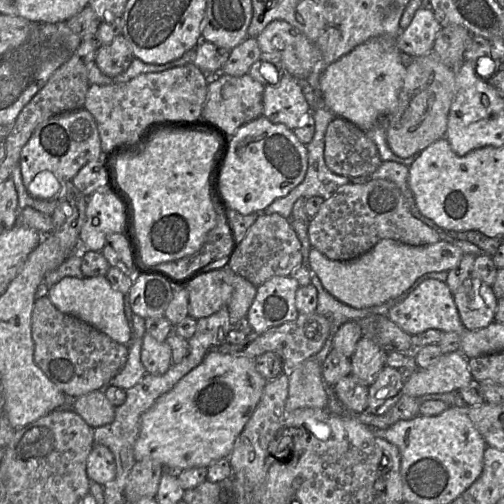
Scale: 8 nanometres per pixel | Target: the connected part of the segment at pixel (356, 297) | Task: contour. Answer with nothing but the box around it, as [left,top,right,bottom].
[309,239,464,308]

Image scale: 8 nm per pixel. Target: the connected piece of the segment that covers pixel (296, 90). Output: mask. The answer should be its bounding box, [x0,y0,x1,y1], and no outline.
[262,73,310,131]

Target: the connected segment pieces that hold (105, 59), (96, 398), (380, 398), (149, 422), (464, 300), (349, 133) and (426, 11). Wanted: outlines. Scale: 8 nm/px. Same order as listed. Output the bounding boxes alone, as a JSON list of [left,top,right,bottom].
[[95,34,133,77],[73,389,115,428],[366,365,403,415],[134,351,267,470],[453,277,498,330],[324,117,383,176],[396,5,442,57]]

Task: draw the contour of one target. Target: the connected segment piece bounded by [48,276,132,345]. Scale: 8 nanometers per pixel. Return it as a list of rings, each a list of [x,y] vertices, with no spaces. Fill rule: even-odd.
[[[105,276],[65,277],[50,287],[48,297],[60,312],[84,321],[120,344],[130,343],[132,332],[124,311],[124,294],[114,289]]]

